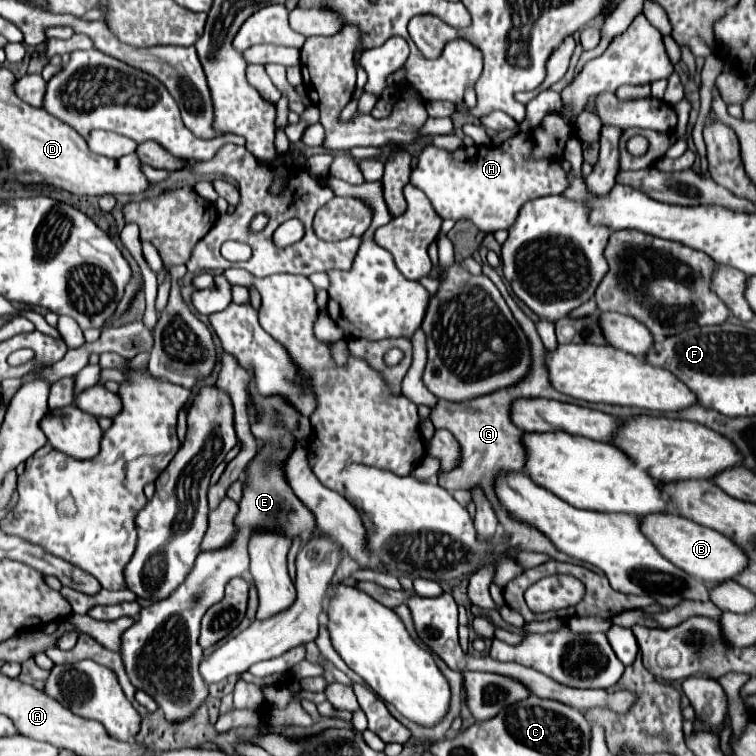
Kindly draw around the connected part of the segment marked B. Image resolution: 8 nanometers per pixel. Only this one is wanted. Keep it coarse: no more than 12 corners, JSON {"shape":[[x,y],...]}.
{"shape":[[681,515],[641,517],[657,551],[705,583],[749,565],[731,539]]}

